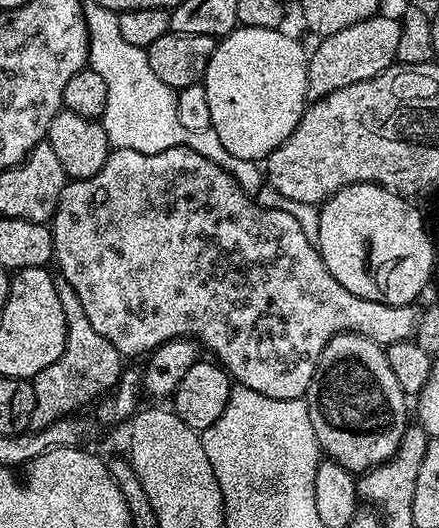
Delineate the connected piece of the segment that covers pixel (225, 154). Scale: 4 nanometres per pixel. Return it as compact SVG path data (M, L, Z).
M121 49L122 51L91 50L88 65L100 77L104 77L104 85L108 85L108 105L100 120L108 133L108 141L114 149L136 149L136 153L164 153L164 149L173 147L191 147L202 155L209 155L216 165L220 165L240 186L249 188L251 160L241 159L228 149L222 147L220 137L216 137L213 129L204 133L188 133L184 125L180 125L180 117L176 117L175 88L164 85L156 73L152 73L152 65L148 65L148 57L142 49Z

